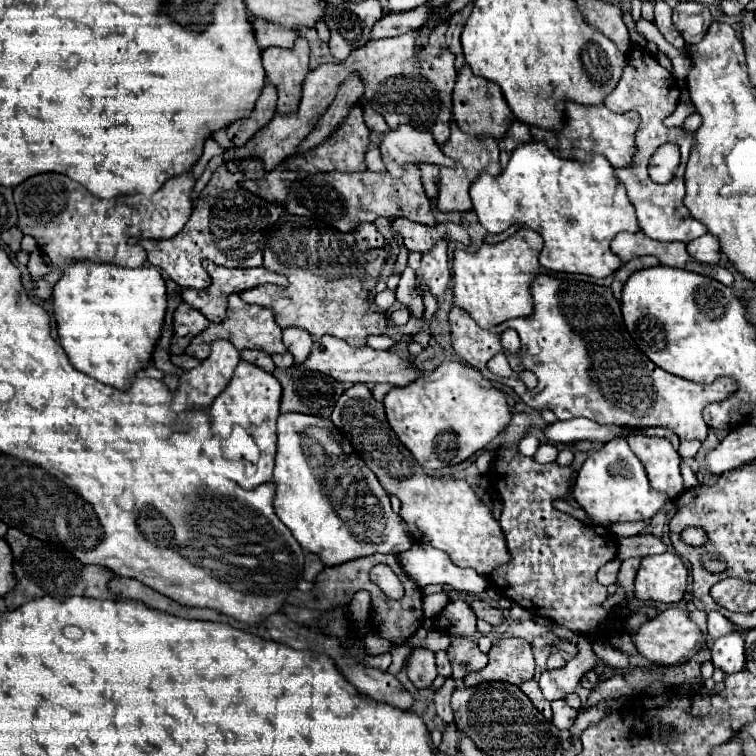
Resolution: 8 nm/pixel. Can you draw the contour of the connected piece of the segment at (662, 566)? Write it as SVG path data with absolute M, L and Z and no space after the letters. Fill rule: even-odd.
M678 554L646 556L636 574L636 598L642 602L676 604L686 592L688 570Z

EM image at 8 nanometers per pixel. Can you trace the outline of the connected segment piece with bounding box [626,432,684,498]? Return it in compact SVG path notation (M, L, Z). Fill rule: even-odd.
M632 432L626 440L640 458L650 486L668 498L678 498L684 492L684 480L680 474L680 456L672 444L666 438L648 438L640 432Z

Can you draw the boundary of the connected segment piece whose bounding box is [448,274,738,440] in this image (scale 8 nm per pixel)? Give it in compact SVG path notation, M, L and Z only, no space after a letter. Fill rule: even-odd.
M540 274L536 276L534 286L530 286L530 294L534 298L532 316L508 320L492 330L478 328L468 312L458 308L452 308L448 316L456 354L466 364L480 370L486 380L512 388L530 408L548 408L558 420L582 416L598 424L614 424L628 430L662 426L676 432L680 440L706 440L708 426L704 424L702 410L712 402L726 400L738 390L738 384L730 376L722 376L706 386L660 370L630 340L622 320L620 302L612 296L610 288ZM510 328L520 336L520 352L508 356L510 366L516 372L530 370L538 378L534 390L528 390L518 376L500 378L486 368L494 354L504 352L500 336Z

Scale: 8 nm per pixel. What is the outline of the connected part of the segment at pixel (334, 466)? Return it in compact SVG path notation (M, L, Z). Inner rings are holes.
M282 414L278 418L278 454L274 468L278 518L290 528L298 544L320 556L324 566L338 566L370 554L400 554L414 544L408 524L390 508L390 496L380 486L376 474L354 452L350 442L336 430L328 418Z

